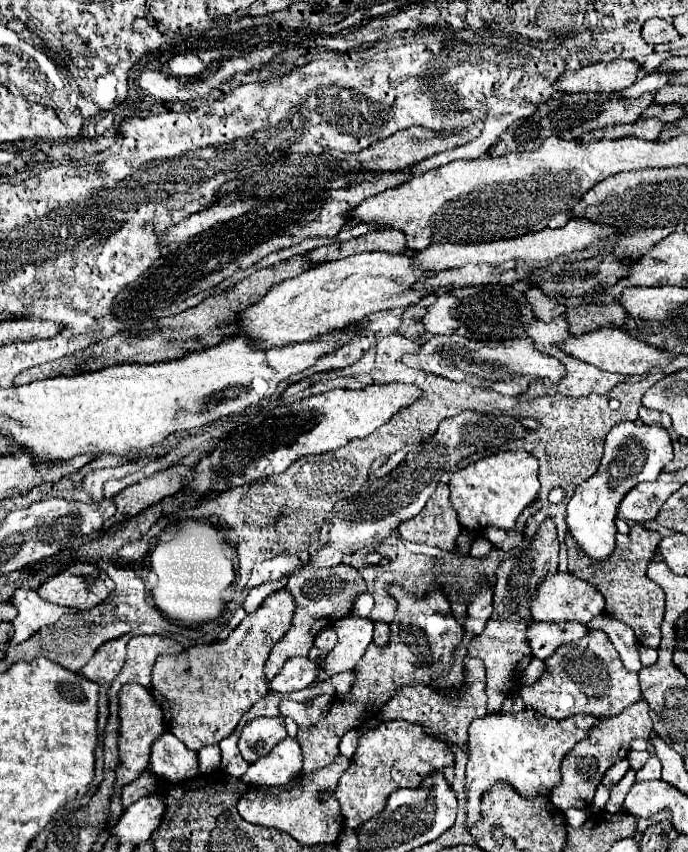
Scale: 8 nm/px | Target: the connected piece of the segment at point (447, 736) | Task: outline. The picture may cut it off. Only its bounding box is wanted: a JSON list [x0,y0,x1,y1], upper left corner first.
[380,657,486,745]

